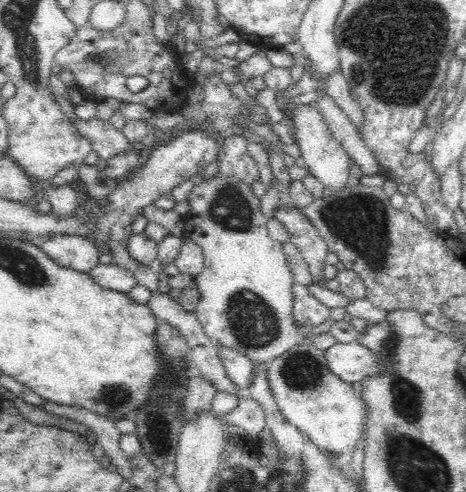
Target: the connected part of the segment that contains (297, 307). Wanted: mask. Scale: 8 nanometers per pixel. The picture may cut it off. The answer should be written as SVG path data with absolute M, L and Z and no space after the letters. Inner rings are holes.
M292 284L292 293L294 293L294 307L292 315L294 320L304 324L304 326L320 326L330 320L330 308L321 304L308 289L301 284Z

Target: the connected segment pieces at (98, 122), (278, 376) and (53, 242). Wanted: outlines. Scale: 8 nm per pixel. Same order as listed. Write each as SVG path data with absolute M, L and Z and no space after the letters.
M97 116L88 121L78 119L72 125L78 129L82 137L90 141L93 151L100 159L108 161L114 156L136 150L137 145L128 142L123 131L115 129L109 122L104 122Z
M314 345L294 346L288 353L271 360L267 364L267 379L274 400L288 424L301 430L322 451L346 460L354 446L364 442L365 404L360 394L356 394L352 384L330 372L325 352Z
M73 234L54 236L40 248L58 265L87 274L100 264L102 254L90 239Z

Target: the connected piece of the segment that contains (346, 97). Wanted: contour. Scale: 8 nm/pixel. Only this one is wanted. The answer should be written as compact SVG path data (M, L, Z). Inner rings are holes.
M340 69L334 71L334 74L328 78L324 88L327 94L336 102L336 105L344 111L348 119L358 128L361 125L364 114L358 102L353 100L350 85L348 85L347 79Z

